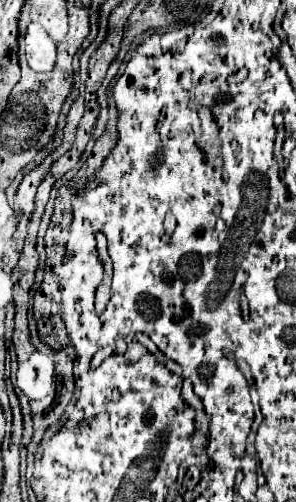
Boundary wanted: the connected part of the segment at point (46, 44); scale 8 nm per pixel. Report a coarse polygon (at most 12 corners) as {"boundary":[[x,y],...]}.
{"boundary":[[31,22],[21,38],[35,72],[55,66],[55,42]]}

